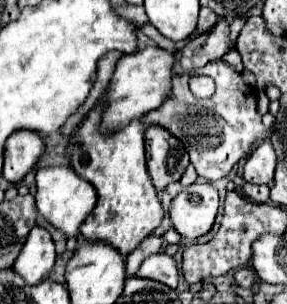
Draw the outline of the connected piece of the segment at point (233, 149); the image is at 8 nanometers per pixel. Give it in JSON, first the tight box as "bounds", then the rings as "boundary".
{"bounds":[143,61,271,181],"boundary":[[[213,61],[197,69],[193,75],[213,77],[217,89],[209,99],[195,99],[189,91],[191,75],[175,75],[171,97],[155,111],[143,115],[145,125],[161,125],[169,129],[177,139],[183,141],[191,157],[191,165],[197,175],[207,181],[217,181],[229,175],[229,171],[243,159],[253,143],[271,137],[271,129],[261,123],[261,113],[257,109],[257,93],[251,85],[241,79],[227,61]]]}

